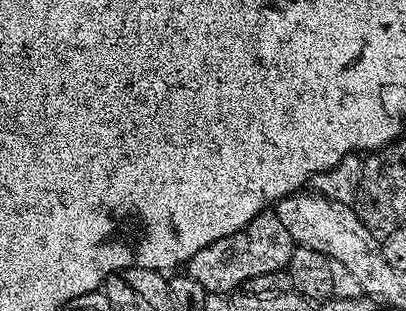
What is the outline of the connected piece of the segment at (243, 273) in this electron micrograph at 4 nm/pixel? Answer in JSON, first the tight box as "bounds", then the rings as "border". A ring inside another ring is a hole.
{"bounds":[188,212,295,295],"border":[[[263,212],[257,214],[244,229],[232,232],[232,236],[224,236],[224,240],[216,240],[200,248],[200,252],[189,260],[188,273],[207,292],[229,295],[245,287],[256,276],[285,271],[292,260],[295,245],[284,224],[280,224],[277,213]]]}

